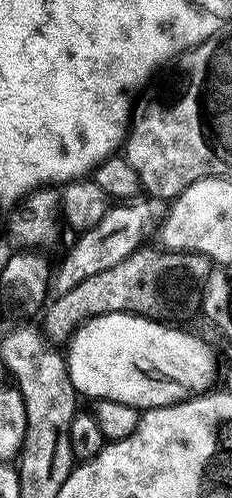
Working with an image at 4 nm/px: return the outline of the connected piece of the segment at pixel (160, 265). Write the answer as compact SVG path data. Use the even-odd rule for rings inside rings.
M139 247L114 267L85 277L72 289L61 292L57 301L43 310L43 336L52 343L71 342L72 334L84 322L107 313L135 313L165 323L188 323L184 321L199 314L204 304L204 284L214 268L209 257L205 253L146 248Z

